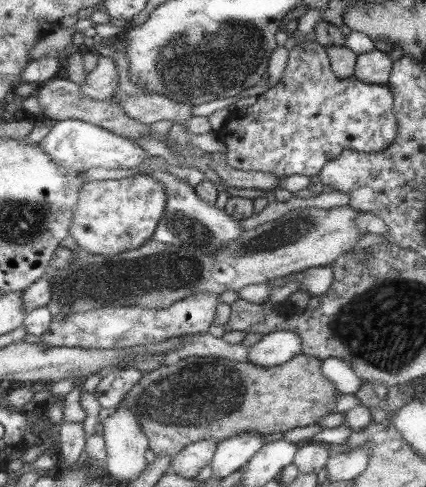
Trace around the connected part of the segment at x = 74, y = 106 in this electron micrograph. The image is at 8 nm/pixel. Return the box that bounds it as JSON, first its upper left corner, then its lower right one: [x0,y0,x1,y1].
[31,78,149,139]

